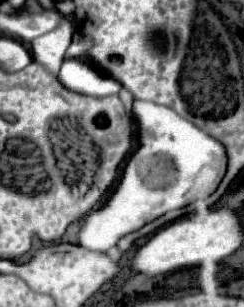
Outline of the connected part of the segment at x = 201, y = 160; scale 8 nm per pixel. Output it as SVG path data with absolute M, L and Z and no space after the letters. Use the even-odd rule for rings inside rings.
M133 100L131 114L139 124L139 148L129 158L123 176L105 206L89 212L81 220L79 244L93 252L107 252L117 246L123 236L157 220L165 212L185 208L199 198L211 196L227 172L227 150L223 144L201 128L195 128L195 124L179 116L173 108ZM159 164L165 164L167 168L171 164L171 174L157 174Z

